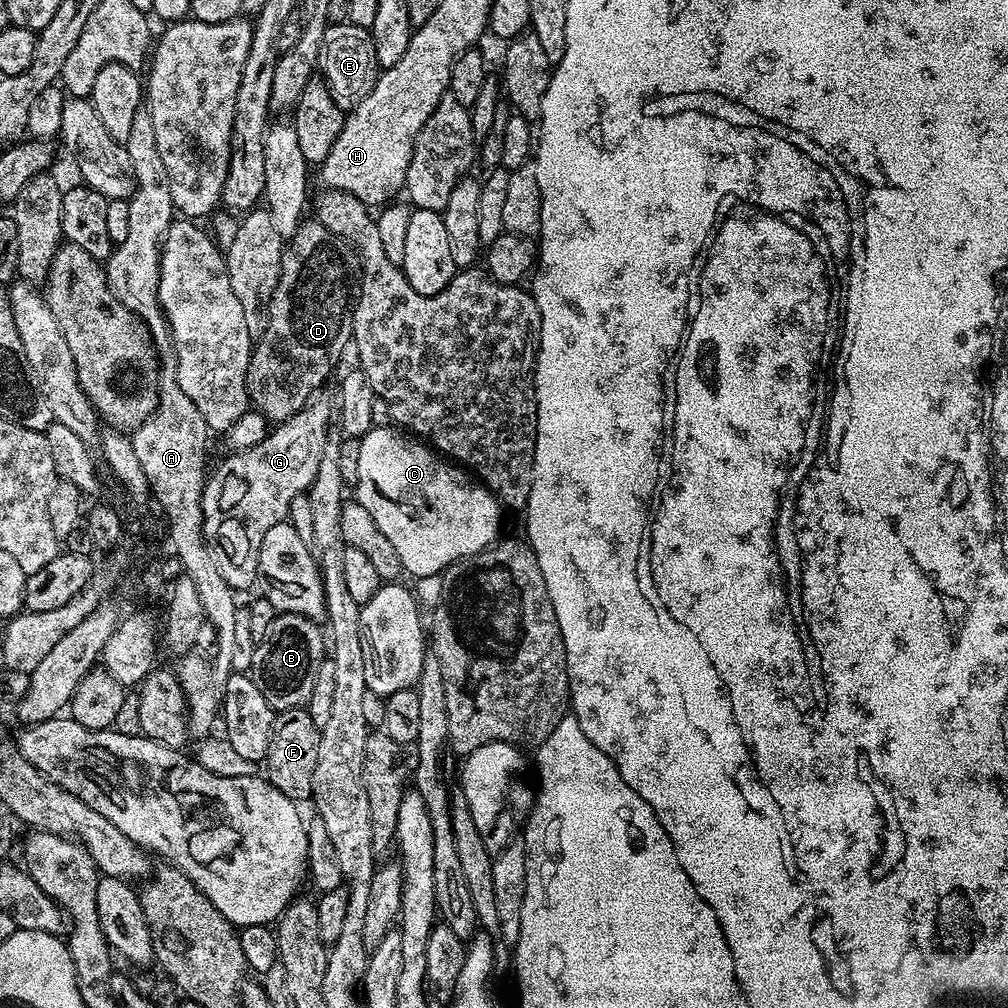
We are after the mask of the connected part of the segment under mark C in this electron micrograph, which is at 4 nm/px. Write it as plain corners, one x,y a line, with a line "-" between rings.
374,426
359,437
359,441
355,503
366,506
370,518
374,518
374,526
378,526
378,530
390,538
394,550
398,550
400,567
405,573
409,572
412,576
440,574
451,564
475,558
482,549
497,543
501,535
502,505
489,488
485,488
479,479
473,478
463,467
441,458
427,443
392,426

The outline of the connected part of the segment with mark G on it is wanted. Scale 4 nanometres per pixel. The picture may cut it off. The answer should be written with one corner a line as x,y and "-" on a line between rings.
313,399
311,402
304,405
304,409
301,412
296,412
289,420
277,423
274,430
269,431
268,437
262,442
255,444
253,448
245,448
243,450
233,451
233,456
228,456
220,465
216,468
216,473
207,477
204,485
204,497
202,498
202,514
204,515
204,538
208,541
209,548
214,550
214,559
220,566
220,573
225,582
228,583
229,588
233,590
239,590
239,588
248,588
251,584
255,585
258,580
258,562
260,561
260,551
262,550
262,538
266,538
266,533
269,532
270,526
278,526
285,523
289,519
288,507
296,500
296,495
307,493
311,488
314,478
318,474
318,466
322,462
322,454
324,453
324,447
326,442
330,438
330,432
328,432
328,419
333,419
334,412
328,409
328,404
324,400

